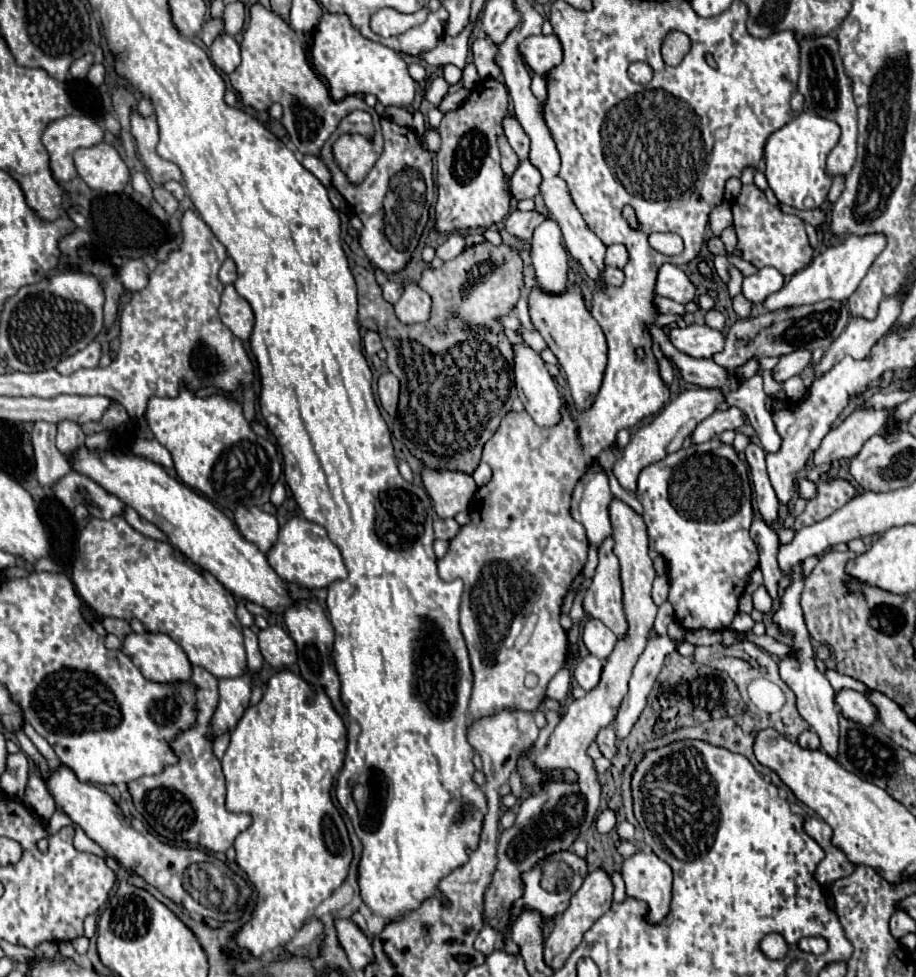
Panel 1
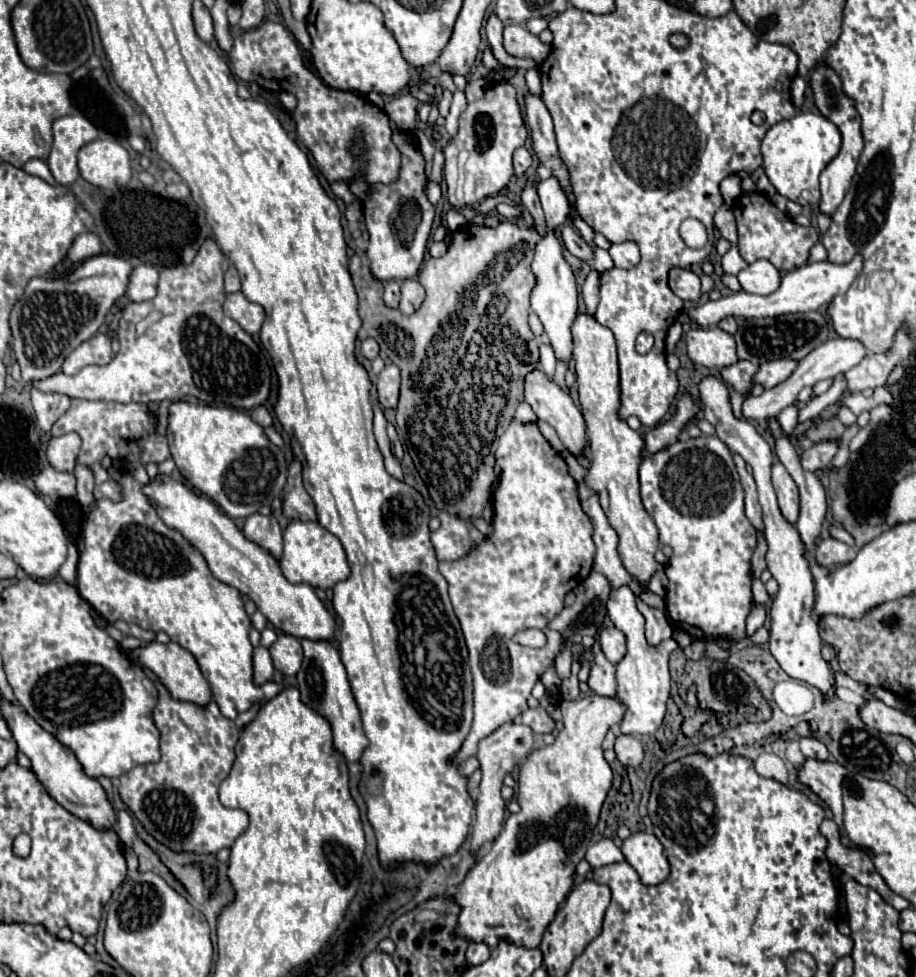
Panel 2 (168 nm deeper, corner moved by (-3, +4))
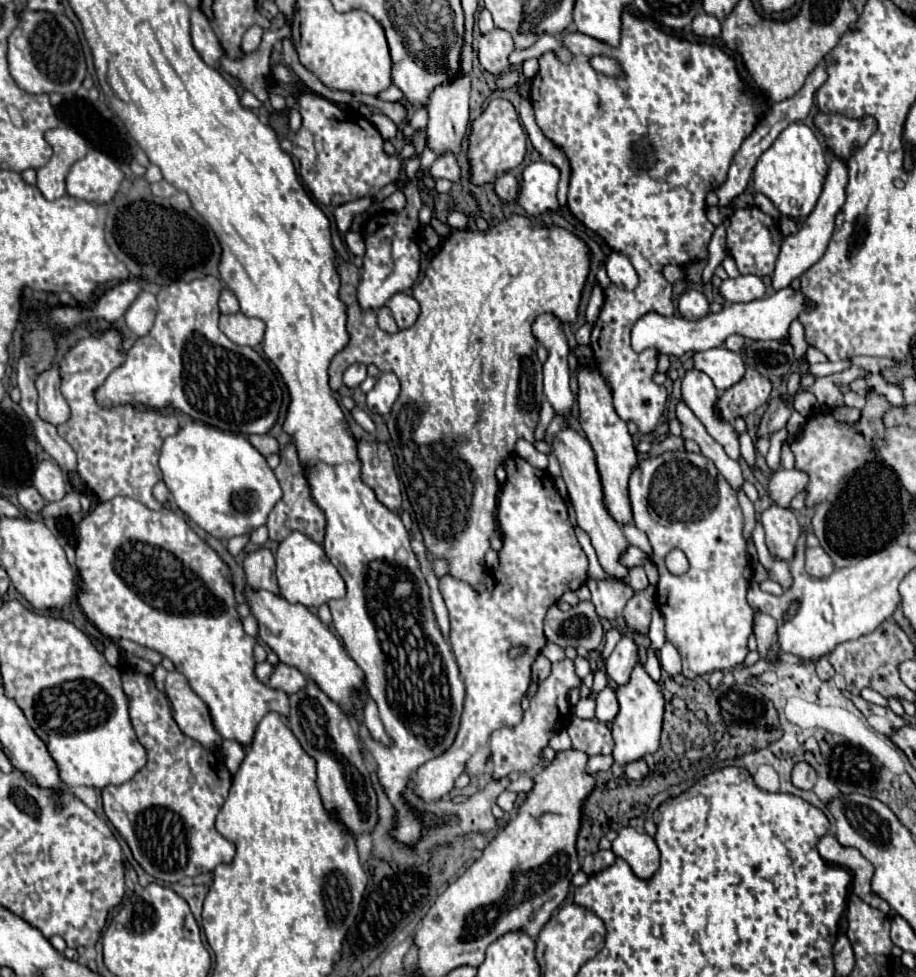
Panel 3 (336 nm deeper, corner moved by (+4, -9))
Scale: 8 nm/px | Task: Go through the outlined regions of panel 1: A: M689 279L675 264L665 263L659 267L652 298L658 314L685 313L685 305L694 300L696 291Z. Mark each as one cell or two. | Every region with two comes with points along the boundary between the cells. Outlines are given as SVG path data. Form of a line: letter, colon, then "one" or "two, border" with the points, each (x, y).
A: two, border (654, 293), (656, 292), (684, 305)

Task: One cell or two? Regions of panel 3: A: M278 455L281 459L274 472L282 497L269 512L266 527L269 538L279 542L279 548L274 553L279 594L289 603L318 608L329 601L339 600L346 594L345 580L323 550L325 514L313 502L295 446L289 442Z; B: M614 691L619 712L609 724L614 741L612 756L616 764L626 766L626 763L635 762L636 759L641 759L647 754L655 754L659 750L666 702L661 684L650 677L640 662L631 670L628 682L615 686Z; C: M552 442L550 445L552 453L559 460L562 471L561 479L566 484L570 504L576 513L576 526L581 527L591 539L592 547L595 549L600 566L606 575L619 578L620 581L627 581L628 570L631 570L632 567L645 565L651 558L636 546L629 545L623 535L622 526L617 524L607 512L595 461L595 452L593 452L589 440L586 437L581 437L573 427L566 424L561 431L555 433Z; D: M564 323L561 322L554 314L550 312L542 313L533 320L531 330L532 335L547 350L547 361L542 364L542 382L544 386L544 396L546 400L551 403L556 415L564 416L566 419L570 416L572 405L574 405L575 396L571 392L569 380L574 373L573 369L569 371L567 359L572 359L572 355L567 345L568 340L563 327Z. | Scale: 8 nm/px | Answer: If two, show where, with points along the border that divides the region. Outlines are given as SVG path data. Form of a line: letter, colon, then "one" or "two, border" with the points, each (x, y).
A: two, border (279, 542), (296, 530), (321, 544)
B: one
C: two, border (629, 545), (621, 553), (620, 558), (621, 563), (628, 569)
D: one

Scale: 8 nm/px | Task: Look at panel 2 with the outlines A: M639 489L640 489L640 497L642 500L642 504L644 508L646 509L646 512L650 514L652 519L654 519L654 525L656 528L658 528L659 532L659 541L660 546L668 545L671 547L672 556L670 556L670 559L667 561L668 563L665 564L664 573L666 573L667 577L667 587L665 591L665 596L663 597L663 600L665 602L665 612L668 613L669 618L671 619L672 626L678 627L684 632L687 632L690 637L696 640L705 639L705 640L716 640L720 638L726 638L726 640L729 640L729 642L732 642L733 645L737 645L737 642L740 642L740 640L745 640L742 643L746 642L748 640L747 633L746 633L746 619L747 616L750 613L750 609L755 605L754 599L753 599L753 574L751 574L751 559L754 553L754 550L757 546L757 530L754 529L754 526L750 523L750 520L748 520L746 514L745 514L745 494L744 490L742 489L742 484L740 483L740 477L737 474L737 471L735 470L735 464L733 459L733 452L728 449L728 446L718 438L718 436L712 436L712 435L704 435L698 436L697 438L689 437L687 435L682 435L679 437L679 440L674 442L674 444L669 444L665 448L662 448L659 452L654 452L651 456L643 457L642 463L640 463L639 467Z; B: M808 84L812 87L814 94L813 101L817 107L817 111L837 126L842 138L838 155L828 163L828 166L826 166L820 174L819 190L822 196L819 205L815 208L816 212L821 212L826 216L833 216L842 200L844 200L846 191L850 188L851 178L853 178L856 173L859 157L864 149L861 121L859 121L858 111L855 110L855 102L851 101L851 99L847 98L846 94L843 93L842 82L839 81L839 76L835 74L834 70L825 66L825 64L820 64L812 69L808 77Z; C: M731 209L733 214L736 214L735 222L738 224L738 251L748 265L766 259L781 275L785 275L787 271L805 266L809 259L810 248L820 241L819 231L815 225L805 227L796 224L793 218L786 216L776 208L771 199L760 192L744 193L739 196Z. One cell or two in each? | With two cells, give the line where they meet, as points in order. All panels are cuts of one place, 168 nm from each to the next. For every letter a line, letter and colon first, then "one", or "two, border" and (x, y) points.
A: one
B: one
C: one

